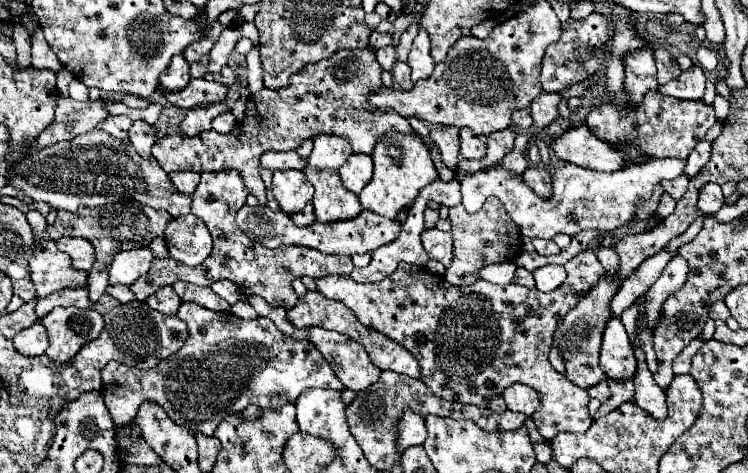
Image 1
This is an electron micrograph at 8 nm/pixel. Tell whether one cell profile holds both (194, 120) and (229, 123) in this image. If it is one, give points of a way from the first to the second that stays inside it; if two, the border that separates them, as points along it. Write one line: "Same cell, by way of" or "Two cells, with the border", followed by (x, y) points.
Two cells, with the border (212, 128), (211, 123), (213, 122), (213, 119), (230, 110)

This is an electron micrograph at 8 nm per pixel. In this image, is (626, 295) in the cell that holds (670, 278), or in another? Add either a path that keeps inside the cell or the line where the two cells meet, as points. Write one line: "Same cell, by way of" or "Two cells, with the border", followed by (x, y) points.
Two cells, with the border (644, 296), (651, 288), (651, 285), (659, 279), (669, 261), (672, 261), (673, 257), (676, 257), (678, 254)

